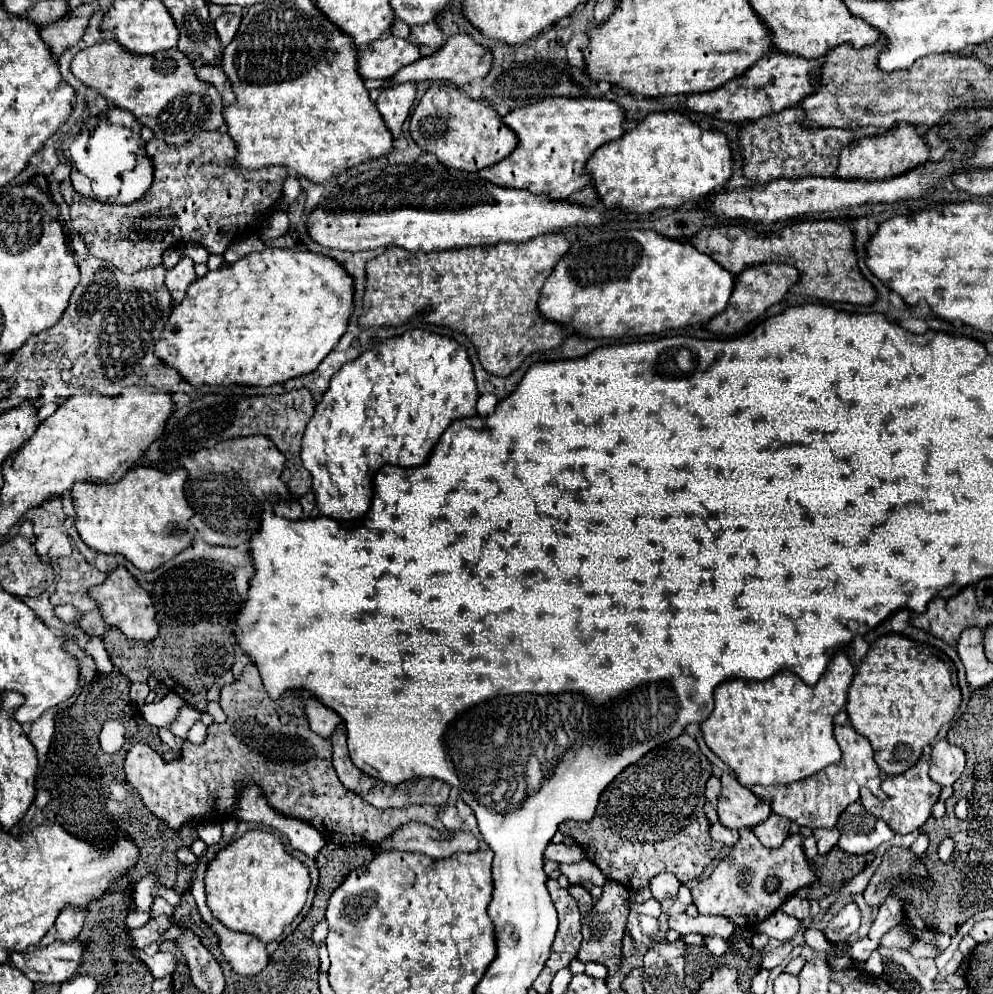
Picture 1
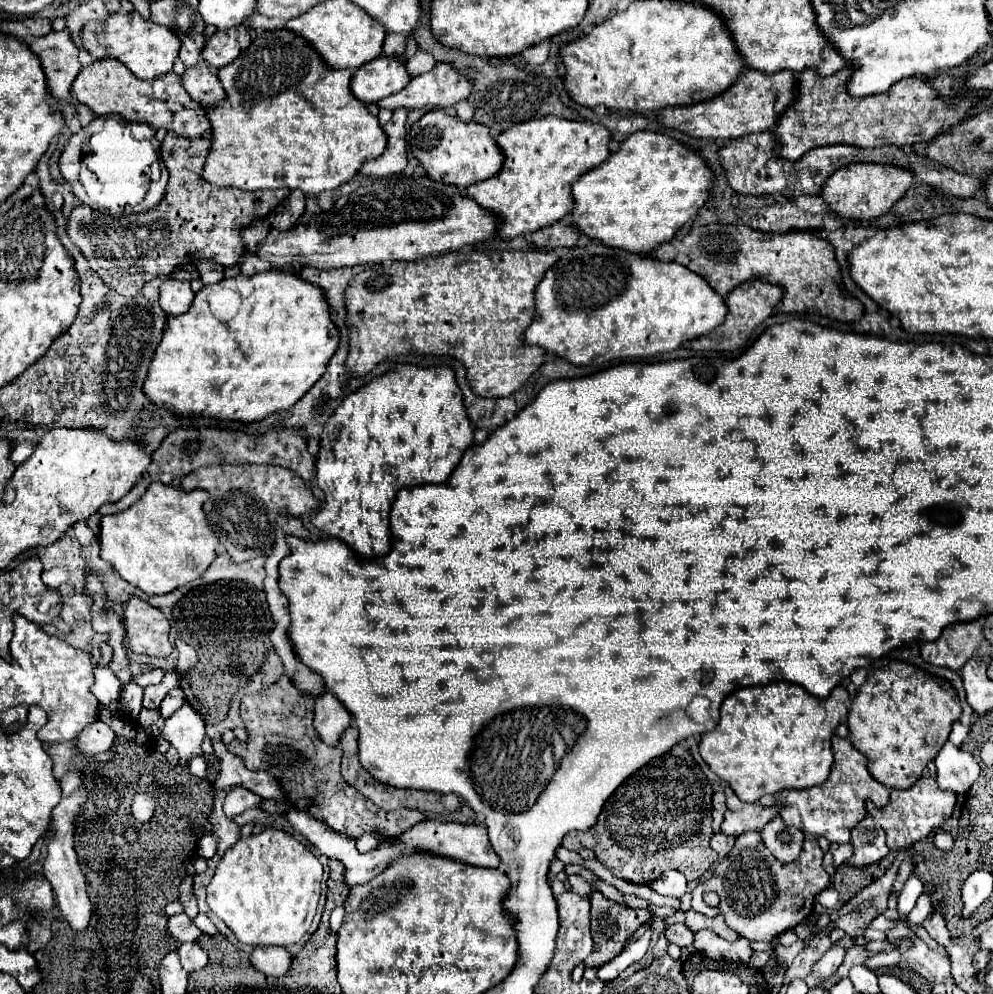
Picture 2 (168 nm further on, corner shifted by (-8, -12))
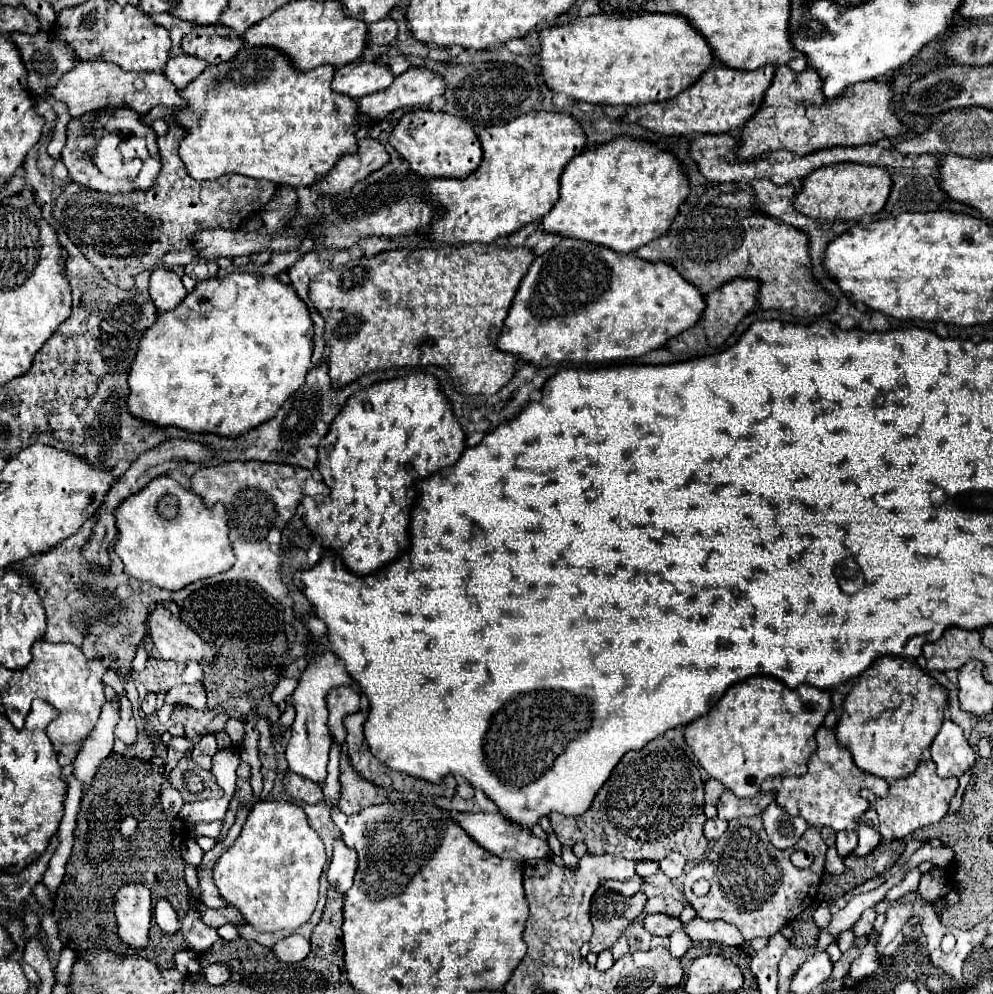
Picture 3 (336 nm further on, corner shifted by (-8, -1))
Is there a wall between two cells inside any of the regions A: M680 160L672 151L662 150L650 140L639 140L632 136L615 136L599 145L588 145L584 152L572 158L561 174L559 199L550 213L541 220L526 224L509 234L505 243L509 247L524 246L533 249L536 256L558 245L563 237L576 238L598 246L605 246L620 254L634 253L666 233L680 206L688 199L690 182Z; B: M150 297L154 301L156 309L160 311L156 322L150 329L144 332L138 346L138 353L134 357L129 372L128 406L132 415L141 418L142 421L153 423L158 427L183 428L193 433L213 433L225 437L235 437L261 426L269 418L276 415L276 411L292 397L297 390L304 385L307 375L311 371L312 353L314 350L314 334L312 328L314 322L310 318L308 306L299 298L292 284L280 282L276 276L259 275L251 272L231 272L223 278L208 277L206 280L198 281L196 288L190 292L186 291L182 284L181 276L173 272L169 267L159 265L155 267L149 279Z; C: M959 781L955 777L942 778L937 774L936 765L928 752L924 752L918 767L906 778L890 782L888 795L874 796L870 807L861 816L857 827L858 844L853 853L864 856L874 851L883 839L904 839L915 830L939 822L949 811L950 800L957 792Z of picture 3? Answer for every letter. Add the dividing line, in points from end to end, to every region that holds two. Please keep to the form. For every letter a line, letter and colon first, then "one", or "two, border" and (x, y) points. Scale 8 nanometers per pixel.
A: two, border (541, 220), (540, 225), (544, 229), (555, 231), (563, 236)
B: two, border (188, 294), (172, 309), (160, 312)
C: two, border (870, 806), (877, 814), (879, 833), (883, 838)

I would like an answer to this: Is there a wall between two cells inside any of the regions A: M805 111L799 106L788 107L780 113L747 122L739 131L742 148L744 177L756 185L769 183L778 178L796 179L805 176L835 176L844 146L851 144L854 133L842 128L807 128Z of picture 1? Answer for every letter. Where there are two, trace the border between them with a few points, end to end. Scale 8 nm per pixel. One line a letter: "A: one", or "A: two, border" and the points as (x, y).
A: one

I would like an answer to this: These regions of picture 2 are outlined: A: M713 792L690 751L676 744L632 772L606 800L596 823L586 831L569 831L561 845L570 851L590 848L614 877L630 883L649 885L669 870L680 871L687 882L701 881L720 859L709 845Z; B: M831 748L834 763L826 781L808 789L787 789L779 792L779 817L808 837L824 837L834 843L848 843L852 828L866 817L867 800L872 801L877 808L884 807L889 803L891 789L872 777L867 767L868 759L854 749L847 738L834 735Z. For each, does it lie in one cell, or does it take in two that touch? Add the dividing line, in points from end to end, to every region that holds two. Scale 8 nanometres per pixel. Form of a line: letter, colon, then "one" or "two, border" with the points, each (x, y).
A: one
B: one

